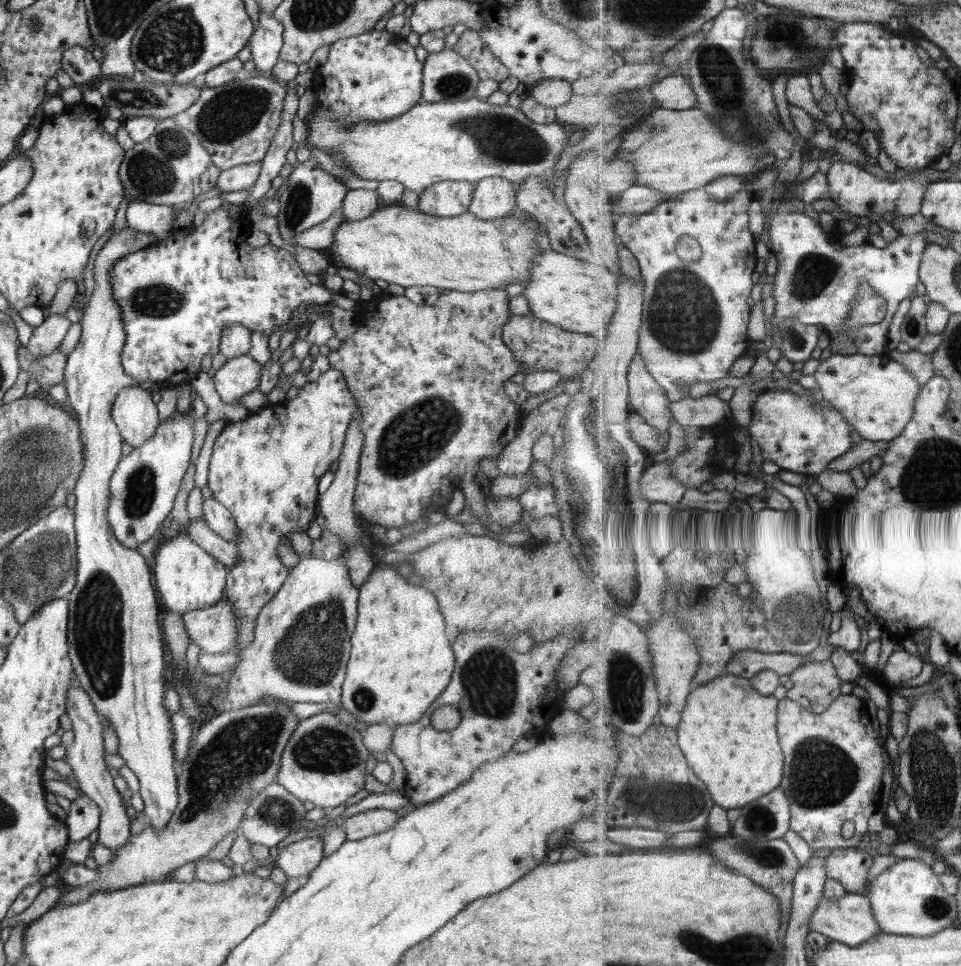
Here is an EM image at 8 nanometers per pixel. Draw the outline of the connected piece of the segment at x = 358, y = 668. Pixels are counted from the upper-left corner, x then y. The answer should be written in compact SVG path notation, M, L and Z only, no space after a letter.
M391 563L370 572L370 577L359 586L357 621L351 636L351 649L347 660L345 679L341 686L343 707L353 714L358 722L366 725L390 726L416 722L442 694L451 681L455 669L455 654L446 636L446 622L438 610L437 598L424 585L410 584L402 578Z

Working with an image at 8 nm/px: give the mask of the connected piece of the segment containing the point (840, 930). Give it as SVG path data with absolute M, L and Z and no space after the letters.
M849 892L846 896L835 898L835 900L825 898L812 921L813 931L820 931L831 936L835 941L845 942L852 946L860 946L885 932L882 923L874 914L871 896L856 892Z

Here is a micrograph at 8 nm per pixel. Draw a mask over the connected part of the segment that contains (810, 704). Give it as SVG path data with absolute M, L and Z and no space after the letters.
M832 658L806 663L789 677L794 686L788 691L788 696L818 714L826 712L843 695L845 680Z

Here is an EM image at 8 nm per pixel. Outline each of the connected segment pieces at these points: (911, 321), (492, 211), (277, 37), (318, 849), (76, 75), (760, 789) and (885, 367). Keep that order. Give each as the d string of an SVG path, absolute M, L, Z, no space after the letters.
M928 295L915 297L902 326L902 340L912 346L913 350L918 350L918 345L931 333L928 322L930 304Z
M490 177L474 185L469 210L482 220L502 219L516 208L515 184L502 177Z
M259 6L257 25L255 26L250 39L251 59L255 62L255 68L264 70L264 72L266 72L266 70L273 70L273 66L279 61L279 52L283 47L284 29L284 25L279 20L276 20L276 17L273 14L269 15L263 13L260 11Z
M321 837L298 840L279 850L276 866L282 868L289 877L307 877L323 859L322 854L327 847Z
M74 45L64 51L61 68L79 88L97 86L102 79L101 63L92 56L92 51Z
M730 672L690 696L684 722L679 726L682 746L721 806L741 810L782 786L787 762L778 732L780 711L781 700L776 696L762 694L752 679Z
M834 353L825 362L821 362L819 369L814 374L819 384L819 392L829 400L849 421L865 439L874 441L892 441L902 434L914 421L917 414L917 400L921 396L922 387L920 378L913 373L904 363L892 359L889 354L846 355Z

